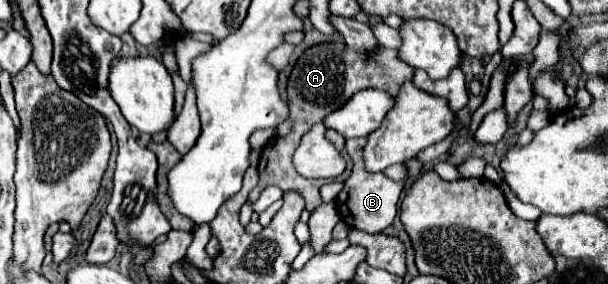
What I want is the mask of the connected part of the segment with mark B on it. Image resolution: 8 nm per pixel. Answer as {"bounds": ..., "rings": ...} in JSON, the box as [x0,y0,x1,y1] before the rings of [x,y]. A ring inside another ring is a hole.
{"bounds":[336,138,404,234],"rings":[[[366,138],[348,140],[346,148],[354,160],[354,172],[344,182],[344,190],[336,198],[336,210],[350,228],[360,228],[364,232],[375,234],[392,224],[396,216],[396,204],[400,200],[400,192],[404,190],[404,182],[394,182],[386,174],[370,174],[364,168],[364,158],[362,158],[364,146],[366,146]]]}

